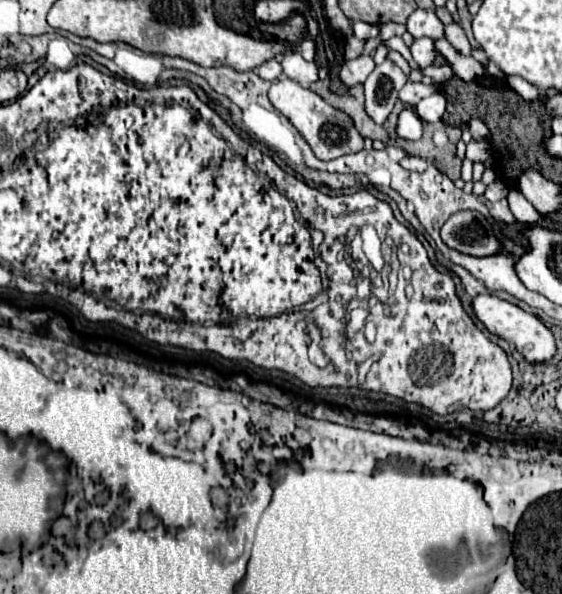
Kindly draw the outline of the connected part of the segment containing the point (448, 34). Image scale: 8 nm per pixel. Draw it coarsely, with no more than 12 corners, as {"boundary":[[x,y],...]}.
{"boundary":[[445,25],[447,39],[461,55],[471,53],[471,45],[459,25]]}

